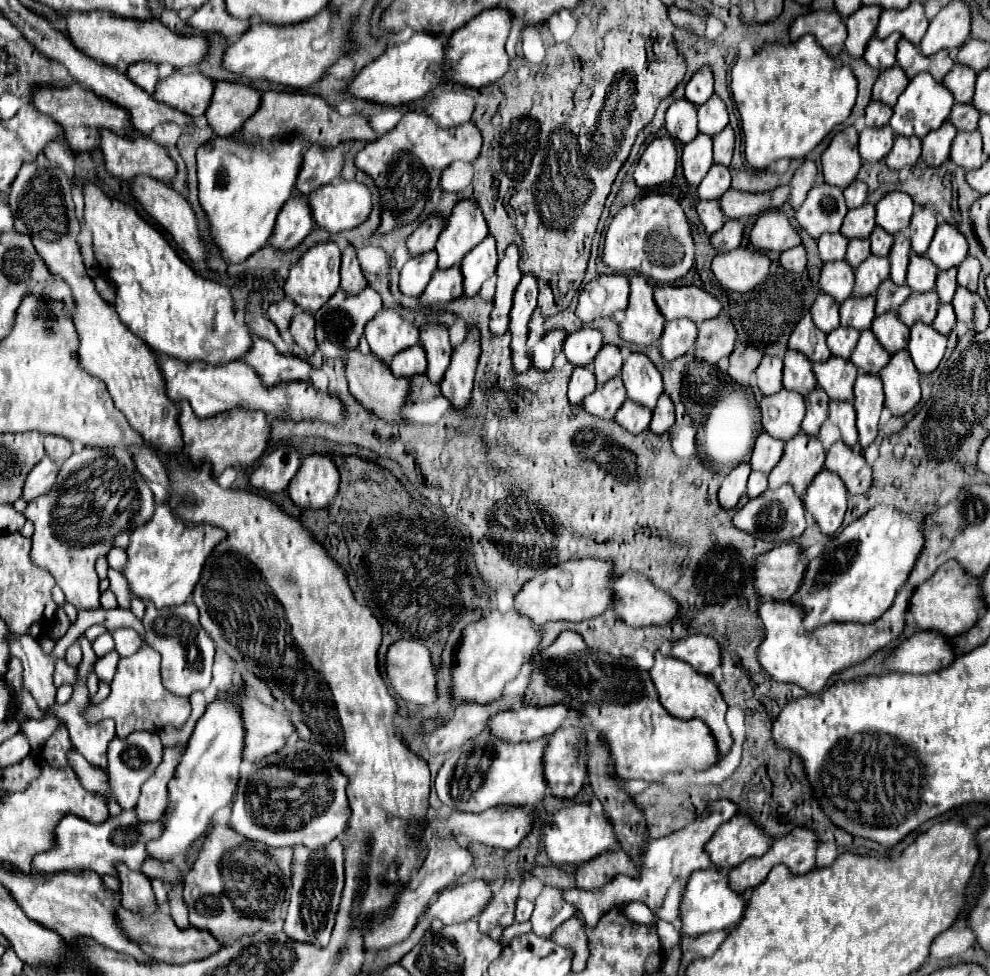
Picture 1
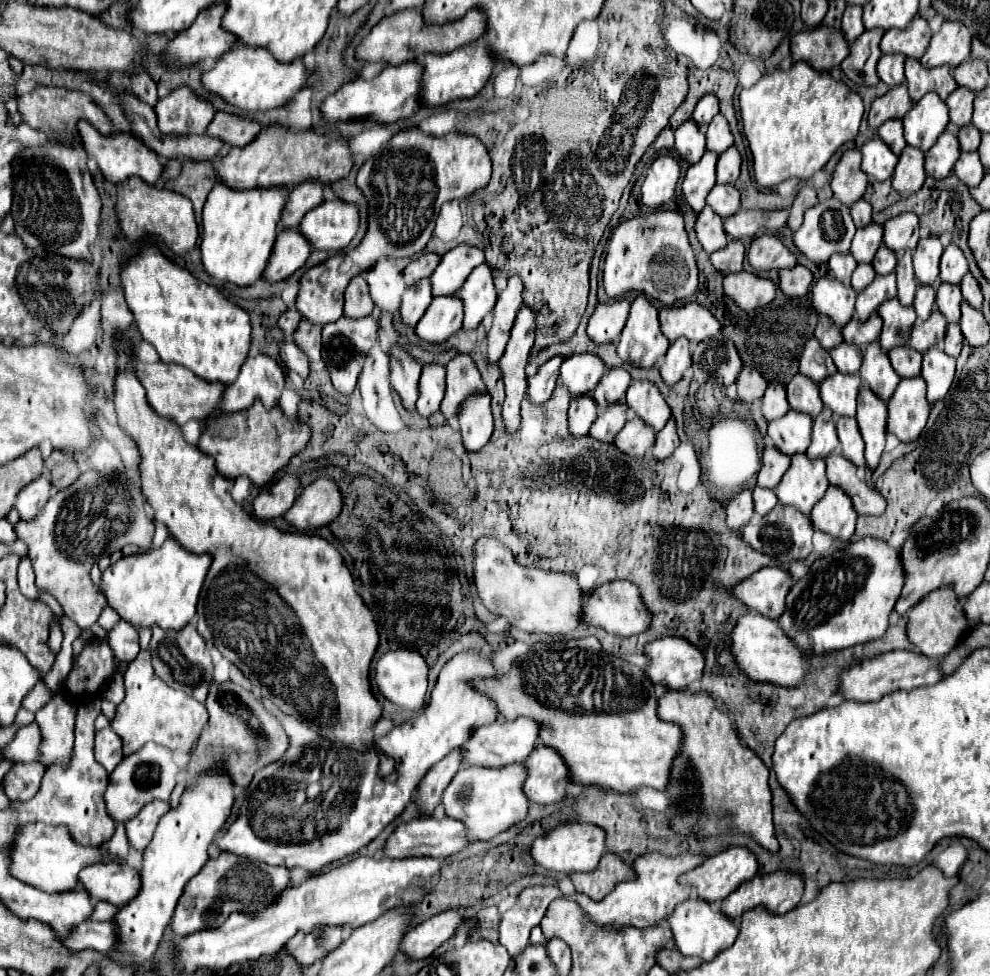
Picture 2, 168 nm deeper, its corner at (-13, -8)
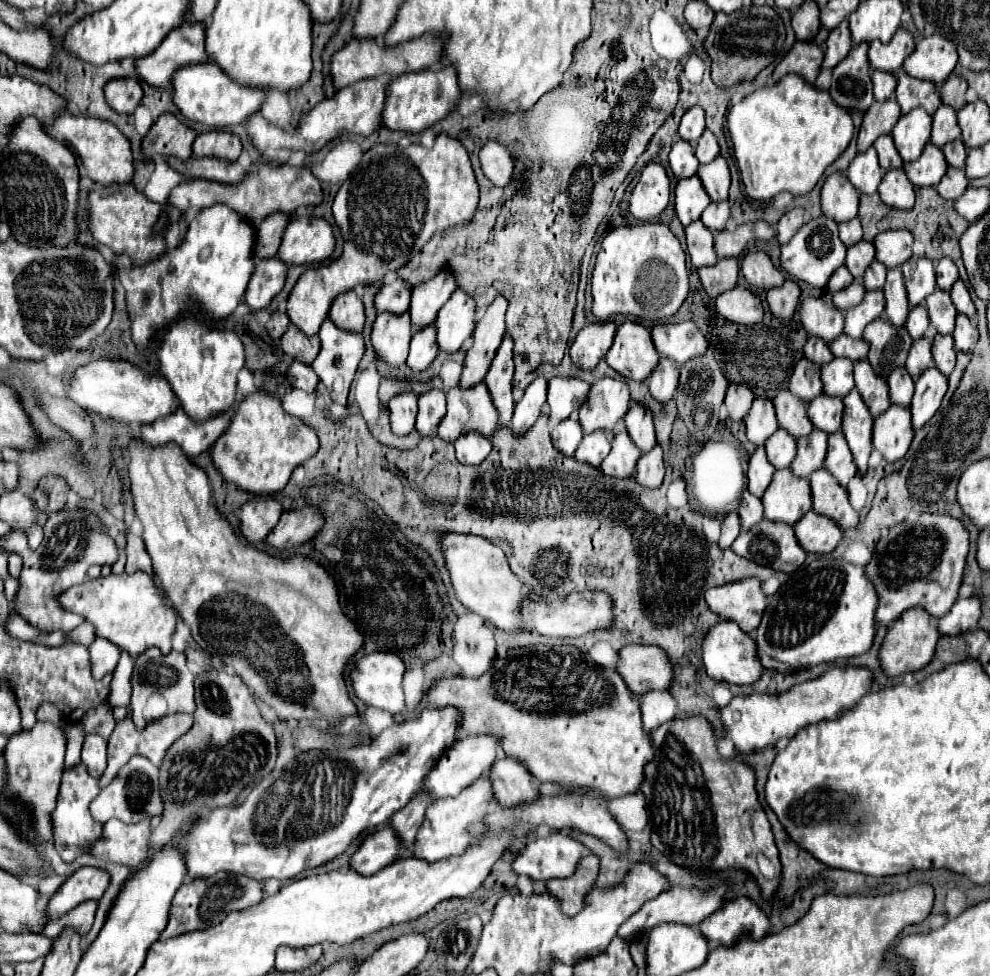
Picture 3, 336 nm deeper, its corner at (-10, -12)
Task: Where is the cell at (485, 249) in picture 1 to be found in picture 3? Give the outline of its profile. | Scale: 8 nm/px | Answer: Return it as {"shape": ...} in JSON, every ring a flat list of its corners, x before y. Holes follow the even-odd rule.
{"shape":[[453,291,451,299,443,305,435,319,437,341,443,351,457,351,463,347,475,331,475,313,475,299,467,291]]}

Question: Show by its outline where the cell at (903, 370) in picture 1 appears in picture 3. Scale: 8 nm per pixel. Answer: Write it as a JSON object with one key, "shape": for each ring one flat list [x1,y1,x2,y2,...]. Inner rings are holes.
{"shape":[[891,405,885,413,875,419,873,425,873,447,883,453,889,463,905,457,913,441,911,409,903,405]]}

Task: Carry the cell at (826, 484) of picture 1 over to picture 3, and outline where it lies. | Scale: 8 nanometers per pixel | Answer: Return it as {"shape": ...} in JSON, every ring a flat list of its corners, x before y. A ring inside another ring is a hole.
{"shape":[[809,511,795,523,795,535,807,553,831,553,843,539,843,529,831,517]]}

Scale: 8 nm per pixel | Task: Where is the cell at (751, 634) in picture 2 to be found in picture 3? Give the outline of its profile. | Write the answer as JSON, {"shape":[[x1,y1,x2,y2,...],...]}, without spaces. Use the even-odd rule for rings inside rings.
{"shape":[[721,621,721,625,715,625,707,633,701,657,703,657,709,677,713,677,715,681,725,681,725,683,733,683,733,685,751,685,751,683,759,681,765,671,761,659,759,659,753,635,743,633,743,629,739,629,739,625,735,625,735,621]]}

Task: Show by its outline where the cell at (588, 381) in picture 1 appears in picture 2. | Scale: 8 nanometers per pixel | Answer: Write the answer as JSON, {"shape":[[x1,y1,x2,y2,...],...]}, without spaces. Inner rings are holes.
{"shape":[[590,395,584,397,574,397,570,401,570,409,568,409,568,431,574,437,582,437,588,433,590,425,596,419,596,403]]}

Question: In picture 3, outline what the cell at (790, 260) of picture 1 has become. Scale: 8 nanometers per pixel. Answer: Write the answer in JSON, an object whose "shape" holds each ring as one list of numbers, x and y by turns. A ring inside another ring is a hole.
{"shape":[[787,279,781,287,773,287,767,291,767,303,775,317,791,319,799,305,801,289,793,279]]}

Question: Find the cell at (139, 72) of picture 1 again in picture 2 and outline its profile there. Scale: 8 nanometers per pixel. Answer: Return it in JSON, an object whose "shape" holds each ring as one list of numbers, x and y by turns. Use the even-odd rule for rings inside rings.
{"shape":[[132,71,130,73,130,91,142,99,148,105,156,105,158,95,156,95,156,83,152,81,152,77,144,71]]}

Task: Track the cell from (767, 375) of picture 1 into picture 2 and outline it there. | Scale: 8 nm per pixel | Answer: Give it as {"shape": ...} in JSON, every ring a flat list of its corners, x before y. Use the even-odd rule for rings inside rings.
{"shape":[[770,383,764,397,762,397,762,417,770,423,774,419,780,419,788,409,790,409,790,405,786,401,784,385]]}

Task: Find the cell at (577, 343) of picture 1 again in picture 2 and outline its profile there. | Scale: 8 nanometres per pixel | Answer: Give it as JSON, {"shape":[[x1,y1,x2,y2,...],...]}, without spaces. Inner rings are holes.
{"shape":[[584,353,564,359,564,363,560,365,558,379,564,383,570,395,580,397,588,395,598,385,602,373,604,373,604,363,596,355]]}

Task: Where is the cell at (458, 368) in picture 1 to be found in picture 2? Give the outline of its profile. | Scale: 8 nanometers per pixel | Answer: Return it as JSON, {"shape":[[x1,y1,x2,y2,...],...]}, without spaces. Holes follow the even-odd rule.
{"shape":[[472,395,464,401,460,413,460,433,464,441,464,449,470,453,480,451,492,437,494,419,490,413,490,395]]}

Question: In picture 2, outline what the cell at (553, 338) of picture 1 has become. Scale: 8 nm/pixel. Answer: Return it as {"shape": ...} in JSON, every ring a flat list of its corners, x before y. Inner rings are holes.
{"shape":[[552,357,536,371,536,375,532,375,528,379,528,401,540,405,550,399,550,395,556,387,560,365,562,365,562,357]]}

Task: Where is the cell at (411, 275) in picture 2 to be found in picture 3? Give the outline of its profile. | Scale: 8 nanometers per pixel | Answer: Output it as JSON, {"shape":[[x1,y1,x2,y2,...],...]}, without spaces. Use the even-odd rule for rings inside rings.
{"shape":[[395,279,393,283,385,283,381,291,375,297,375,307,377,311,391,311,391,313,403,313,409,309,411,301,411,285,405,279]]}

